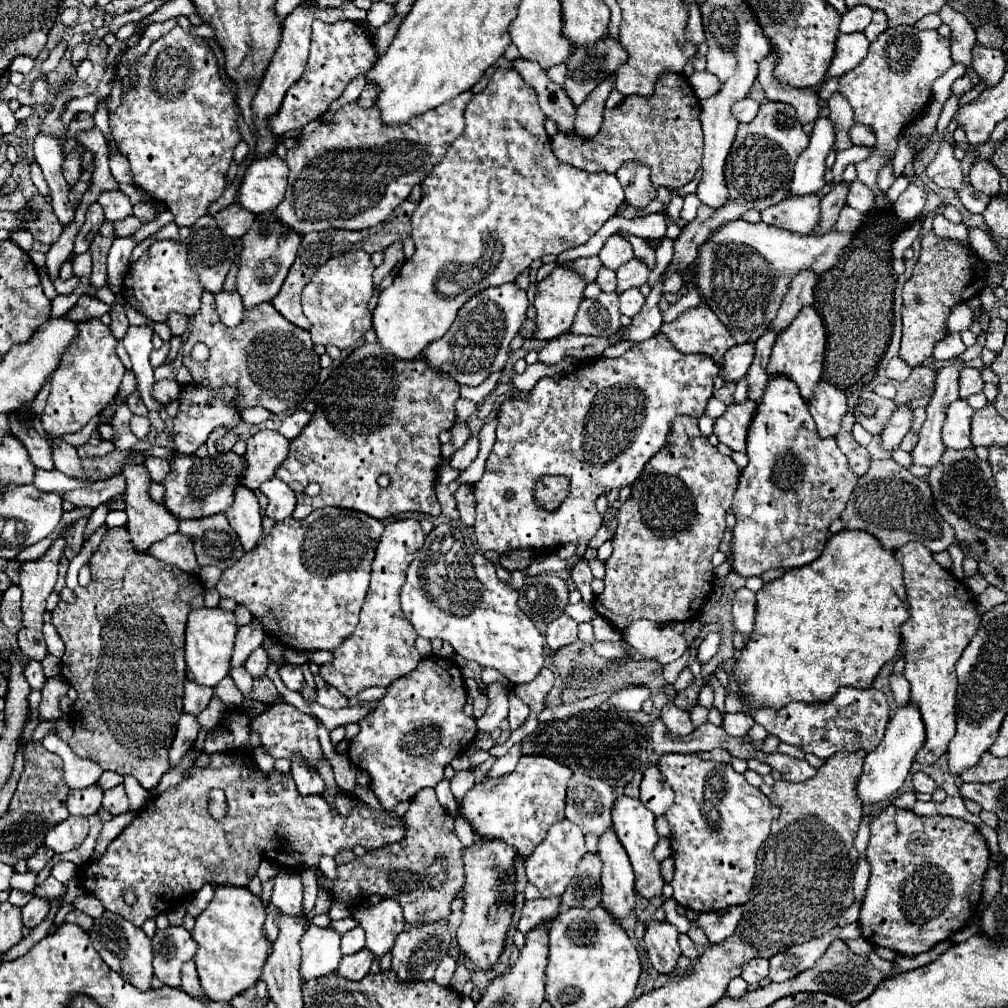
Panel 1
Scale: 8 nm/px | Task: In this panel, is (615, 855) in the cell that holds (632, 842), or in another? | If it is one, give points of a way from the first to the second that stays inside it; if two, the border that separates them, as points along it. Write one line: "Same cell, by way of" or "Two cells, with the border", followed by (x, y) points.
Two cells, with the border (612, 827), (617, 833), (621, 844), (623, 844), (625, 852), (629, 855), (629, 860), (635, 873), (635, 892), (638, 898)

